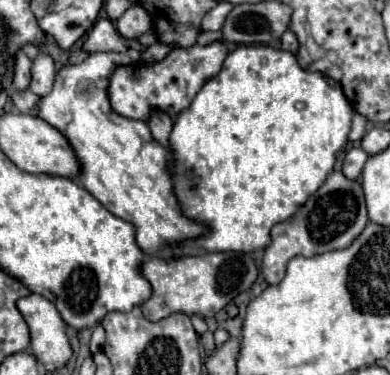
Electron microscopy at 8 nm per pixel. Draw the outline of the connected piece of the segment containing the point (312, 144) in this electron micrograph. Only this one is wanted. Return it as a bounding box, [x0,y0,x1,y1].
[169,45,353,253]

